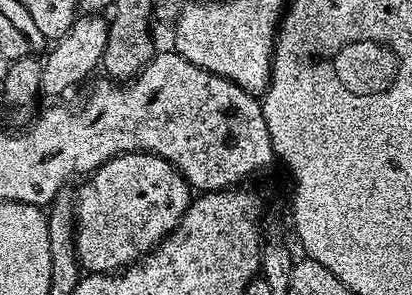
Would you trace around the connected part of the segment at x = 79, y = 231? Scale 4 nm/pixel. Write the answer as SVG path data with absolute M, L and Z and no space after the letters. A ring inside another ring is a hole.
M121 153L108 159L76 189L74 199L74 247L79 266L86 273L117 273L154 250L180 223L192 200L186 178L170 161L156 153Z

